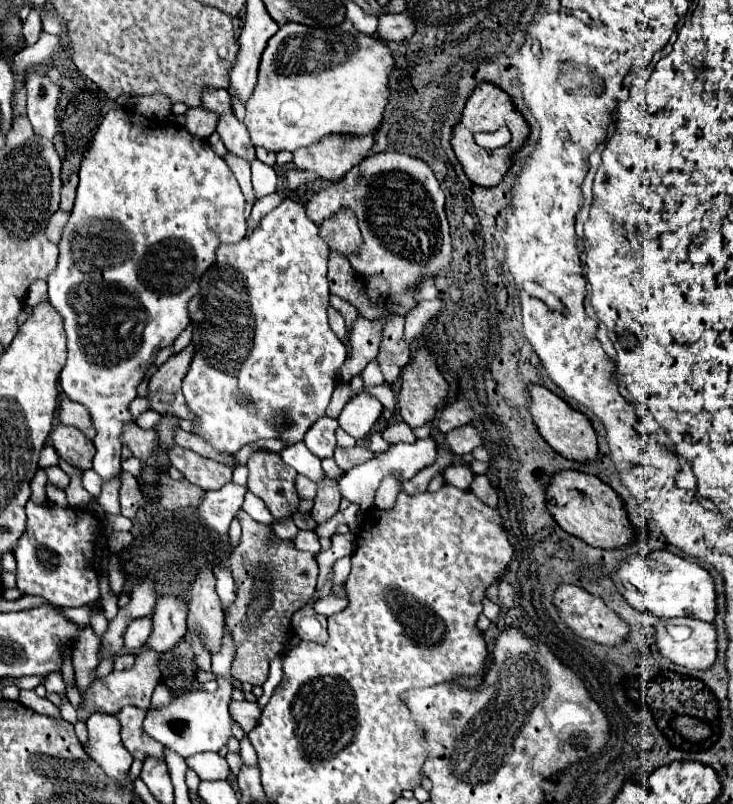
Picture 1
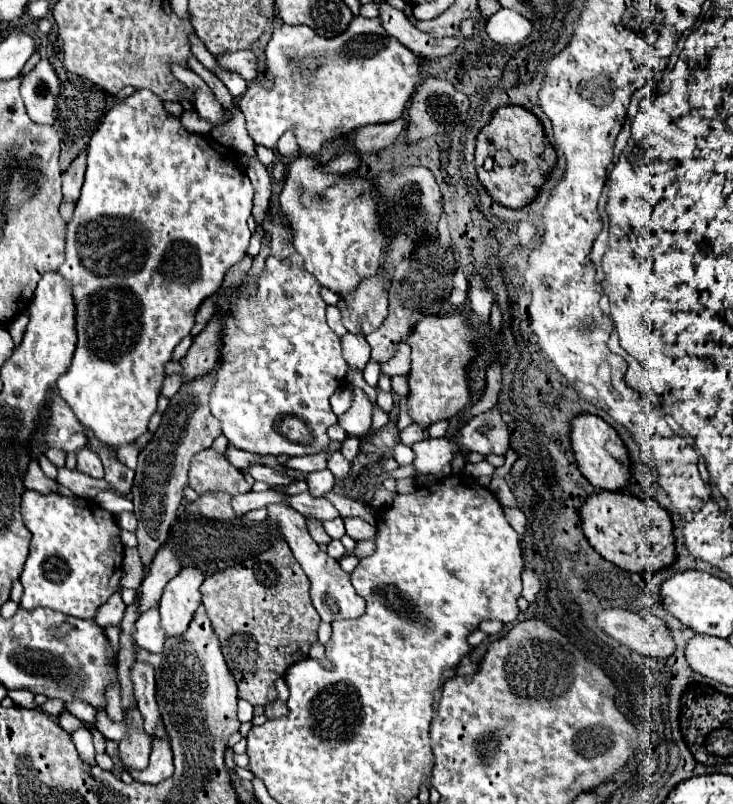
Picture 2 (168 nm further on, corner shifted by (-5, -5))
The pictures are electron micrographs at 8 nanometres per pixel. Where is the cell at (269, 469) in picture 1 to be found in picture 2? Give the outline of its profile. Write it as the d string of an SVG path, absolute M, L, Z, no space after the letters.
M270 504L268 506L268 516L280 524L280 530L294 554L294 558L300 562L302 570L310 578L310 596L316 612L324 622L336 622L344 618L358 618L364 614L364 600L354 592L354 586L350 584L350 574L344 572L338 564L338 560L330 558L328 554L318 550L318 544L312 540L312 536L306 530L306 520L300 512L292 510L288 504Z

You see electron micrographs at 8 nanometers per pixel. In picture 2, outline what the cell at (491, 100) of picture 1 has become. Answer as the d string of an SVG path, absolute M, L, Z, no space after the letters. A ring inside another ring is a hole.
M502 106L492 116L490 124L484 126L482 132L478 134L474 162L476 162L476 172L478 172L480 182L486 186L486 190L490 192L490 196L496 202L500 202L502 206L508 206L508 208L524 208L538 196L542 184L546 182L546 178L554 170L556 152L554 152L554 146L546 140L540 120L532 112L528 112L520 106ZM502 150L510 152L510 156L518 164L514 164L514 166L500 164L498 152L502 152ZM486 158L494 158L492 172L484 170Z

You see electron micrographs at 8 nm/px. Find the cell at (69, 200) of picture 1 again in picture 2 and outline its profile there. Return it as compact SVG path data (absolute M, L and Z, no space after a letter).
M82 150L76 160L70 164L66 172L62 172L62 194L64 198L76 202L80 196L80 188L84 182L84 170L86 170L86 150Z

